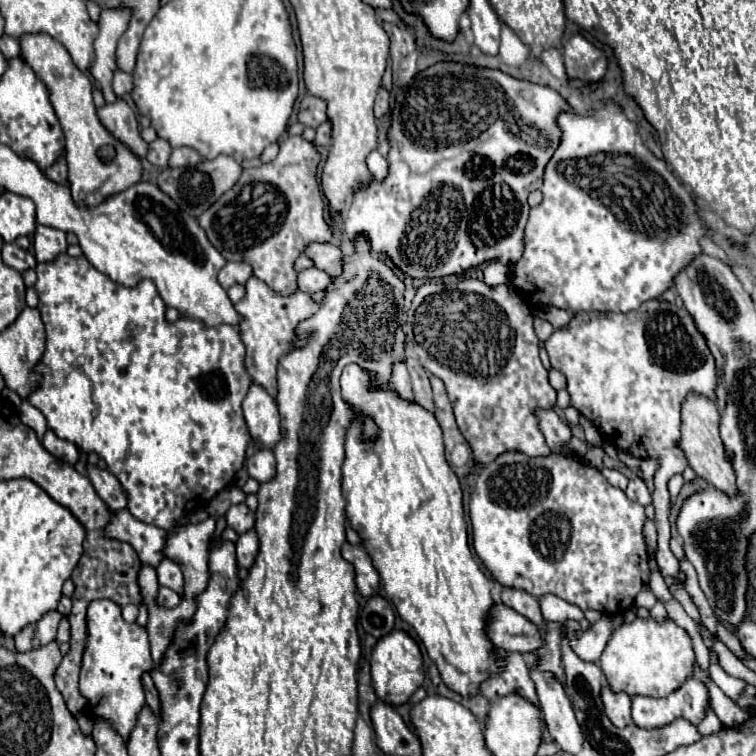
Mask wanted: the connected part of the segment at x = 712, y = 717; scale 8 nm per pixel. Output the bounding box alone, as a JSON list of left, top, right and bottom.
[697,709,721,737]

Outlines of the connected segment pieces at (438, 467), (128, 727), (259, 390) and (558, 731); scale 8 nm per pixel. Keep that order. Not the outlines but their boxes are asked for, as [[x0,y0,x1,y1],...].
[[339,363,497,697],[79,599,153,741],[243,383,281,449],[531,671,583,755]]

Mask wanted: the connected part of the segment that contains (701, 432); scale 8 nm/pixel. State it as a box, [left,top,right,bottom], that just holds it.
[679,391,737,495]

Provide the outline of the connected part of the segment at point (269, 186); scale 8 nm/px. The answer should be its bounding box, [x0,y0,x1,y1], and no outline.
[197,135,333,295]

